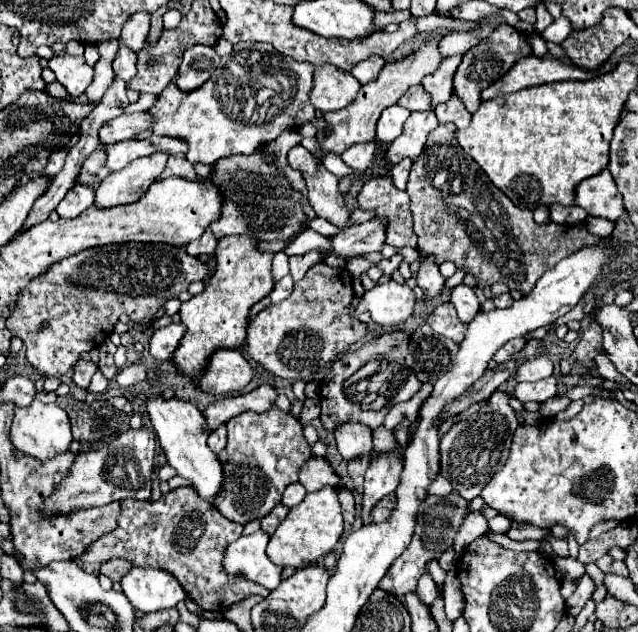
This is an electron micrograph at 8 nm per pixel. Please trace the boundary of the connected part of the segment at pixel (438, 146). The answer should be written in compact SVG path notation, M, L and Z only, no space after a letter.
M438 125L436 131L428 135L428 141L416 159L410 179L408 179L408 195L410 195L410 209L414 215L414 229L418 235L418 251L420 255L432 253L436 263L452 261L458 269L472 273L478 281L478 287L492 287L494 283L506 283L508 287L534 287L536 281L556 265L560 259L568 257L580 245L592 245L598 237L590 235L584 229L584 223L578 225L538 225L530 211L518 209L478 167L478 163L464 153L460 143L454 137L456 125Z

